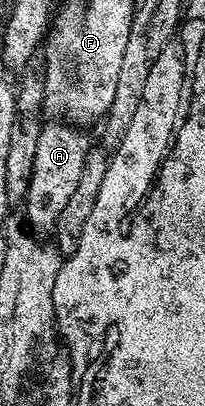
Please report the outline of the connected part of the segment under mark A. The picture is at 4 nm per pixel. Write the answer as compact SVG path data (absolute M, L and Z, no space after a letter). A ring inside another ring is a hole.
M66 121L54 122L58 123L47 122L40 133L36 161L32 165L32 181L24 200L25 222L29 230L38 237L49 236L57 228L60 213L64 213L64 205L68 205L72 192L80 181L80 173L84 173L86 154L92 146L92 140L82 132L81 126L71 125Z

